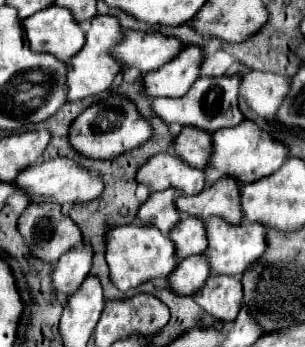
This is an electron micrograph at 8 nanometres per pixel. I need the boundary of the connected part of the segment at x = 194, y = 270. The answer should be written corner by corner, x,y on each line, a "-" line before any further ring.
204,255
180,261
170,273
170,277
166,277
168,289
176,295
194,295
196,289
200,289
200,285
204,285
206,279
208,279
208,261
204,261

